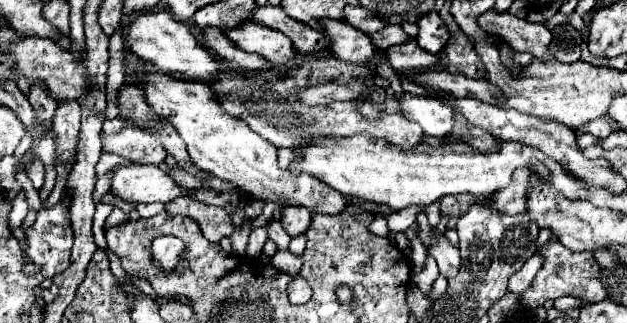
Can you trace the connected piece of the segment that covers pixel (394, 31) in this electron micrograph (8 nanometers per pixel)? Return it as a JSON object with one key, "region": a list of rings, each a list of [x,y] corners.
{"region":[[[388,25],[388,27],[384,27],[384,29],[376,31],[376,33],[368,33],[368,37],[372,39],[372,43],[374,43],[380,51],[386,51],[388,47],[398,45],[398,43],[404,43],[404,41],[410,39],[410,37],[402,31],[400,25]]]}

